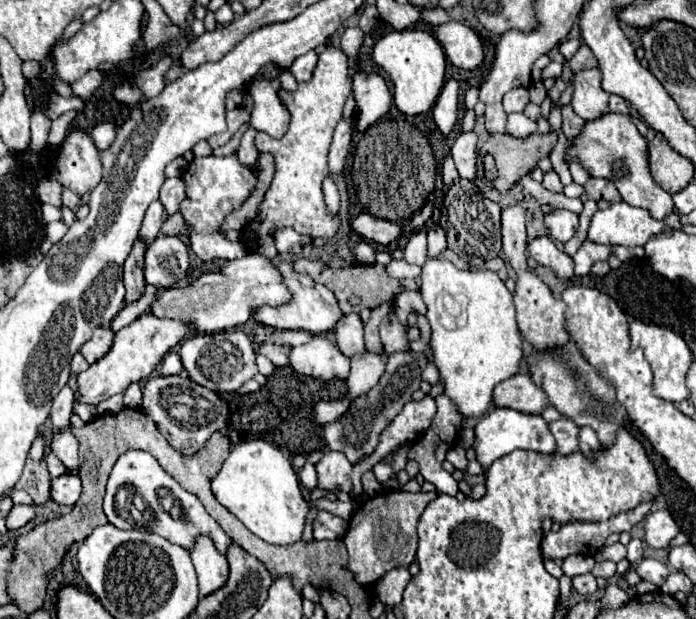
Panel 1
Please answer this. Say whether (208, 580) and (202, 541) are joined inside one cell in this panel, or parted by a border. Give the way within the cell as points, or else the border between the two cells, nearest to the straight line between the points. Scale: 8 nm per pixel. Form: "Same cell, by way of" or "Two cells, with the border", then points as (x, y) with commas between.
Same cell, by way of (205, 573)

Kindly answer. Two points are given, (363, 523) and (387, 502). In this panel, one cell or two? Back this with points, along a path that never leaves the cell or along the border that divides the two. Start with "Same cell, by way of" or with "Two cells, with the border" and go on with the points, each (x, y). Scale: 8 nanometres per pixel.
Same cell, by way of (375, 512)

